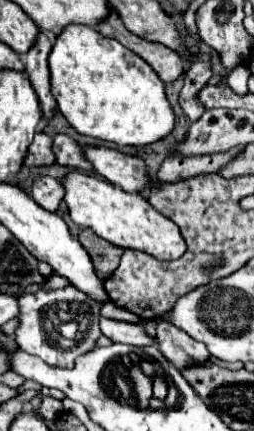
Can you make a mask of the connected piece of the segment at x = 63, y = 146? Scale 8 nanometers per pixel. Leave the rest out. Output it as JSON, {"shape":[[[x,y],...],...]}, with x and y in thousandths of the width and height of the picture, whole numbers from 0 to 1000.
{"shape":[[[236,309],[213,313],[213,360],[236,383],[268,383],[268,387],[315,392],[315,397],[362,392],[346,369],[323,360],[323,341],[268,313],[236,313]]]}

